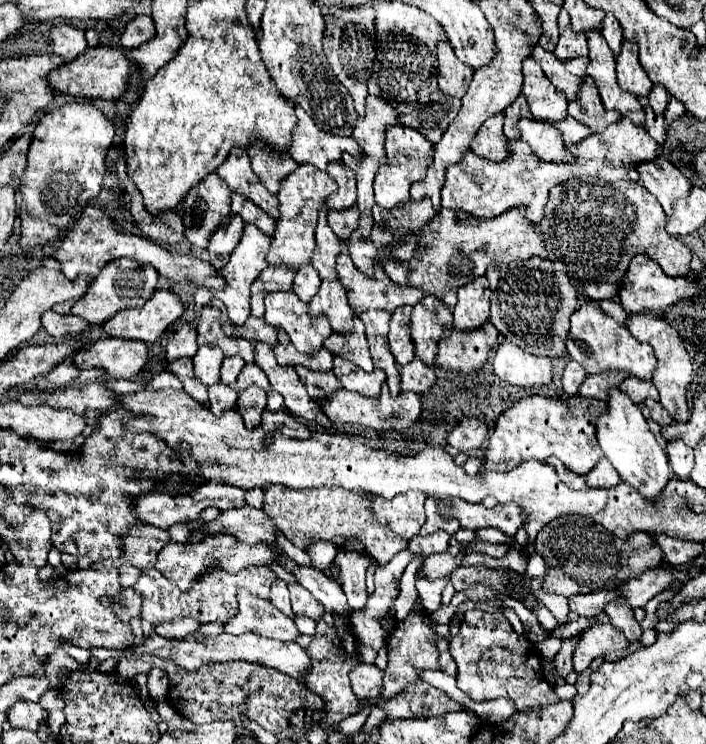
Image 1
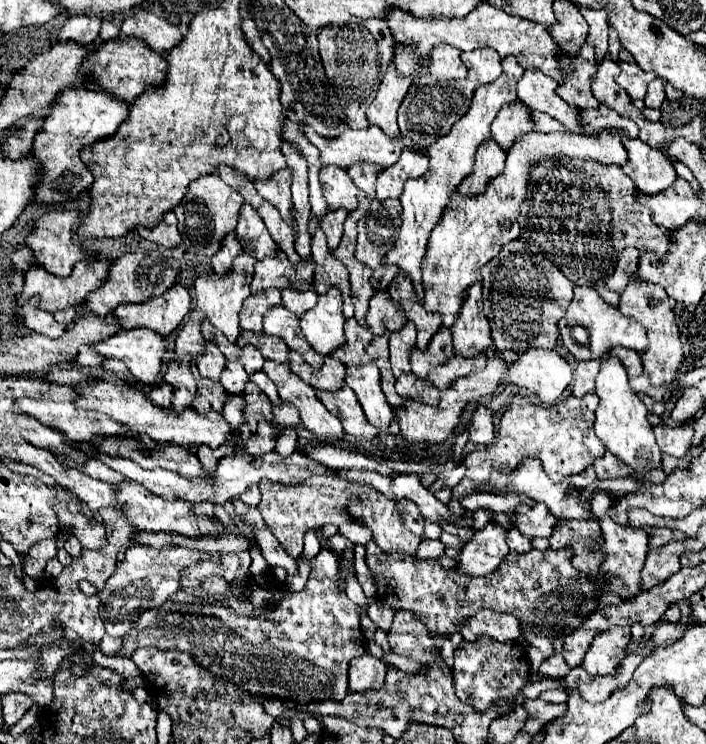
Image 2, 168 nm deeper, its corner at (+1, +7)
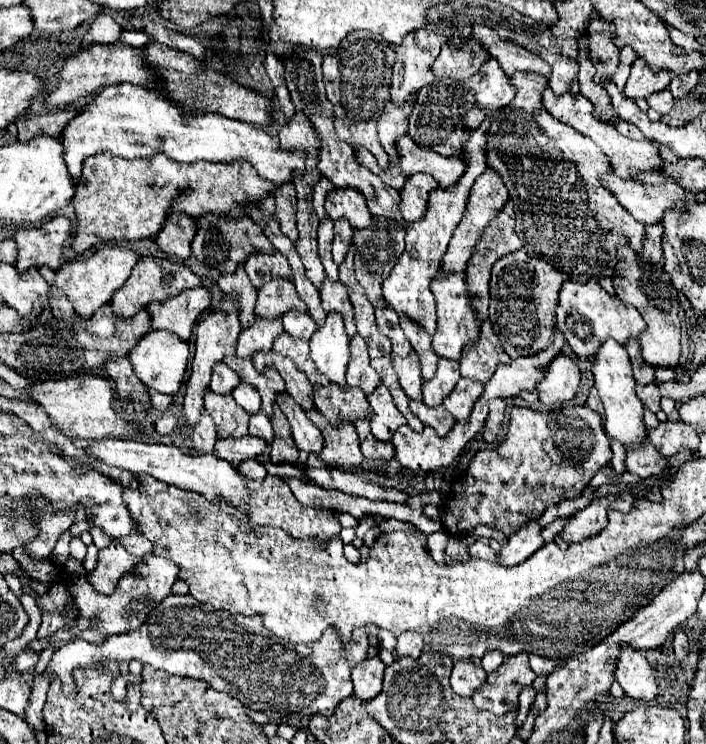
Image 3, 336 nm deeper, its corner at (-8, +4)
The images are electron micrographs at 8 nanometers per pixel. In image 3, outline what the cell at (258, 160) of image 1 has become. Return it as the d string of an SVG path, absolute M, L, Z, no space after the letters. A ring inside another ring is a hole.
M283 185L275 191L275 203L277 211L275 217L281 225L281 231L295 243L297 241L297 223L295 223L295 209L297 209L297 199L295 199L295 187Z

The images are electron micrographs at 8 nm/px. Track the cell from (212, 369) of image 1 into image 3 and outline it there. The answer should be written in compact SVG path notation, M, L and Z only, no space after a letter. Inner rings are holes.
M217 363L213 367L213 377L211 377L211 391L219 395L231 395L231 391L239 385L239 375L235 375L233 369L229 369L225 363Z

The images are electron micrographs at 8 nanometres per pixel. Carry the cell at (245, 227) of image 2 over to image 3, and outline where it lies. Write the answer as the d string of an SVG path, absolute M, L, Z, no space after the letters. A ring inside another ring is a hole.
M277 251L273 255L261 255L261 253L251 255L245 261L245 271L249 275L251 285L255 285L257 289L275 277L291 279L291 267L289 267L287 259L283 259L283 255Z

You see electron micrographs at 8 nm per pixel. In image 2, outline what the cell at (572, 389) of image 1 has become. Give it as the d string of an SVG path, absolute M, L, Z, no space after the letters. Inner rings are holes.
M590 360L590 362L578 362L574 370L574 380L572 380L572 394L576 398L582 398L588 392L594 392L594 382L598 376L600 360Z

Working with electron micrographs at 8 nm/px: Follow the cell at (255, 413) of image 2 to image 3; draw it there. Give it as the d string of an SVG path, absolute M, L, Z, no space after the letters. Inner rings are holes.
M287 427L287 441L281 437L275 437L275 443L271 445L271 463L297 463L299 449L291 437L291 429Z

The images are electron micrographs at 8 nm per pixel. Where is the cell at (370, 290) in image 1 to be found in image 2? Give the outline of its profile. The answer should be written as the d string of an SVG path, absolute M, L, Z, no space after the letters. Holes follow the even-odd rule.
M374 292L374 302L370 302L366 312L366 324L368 328L380 336L384 332L394 332L404 326L406 320L402 320L402 310L394 300L390 300L390 292Z

